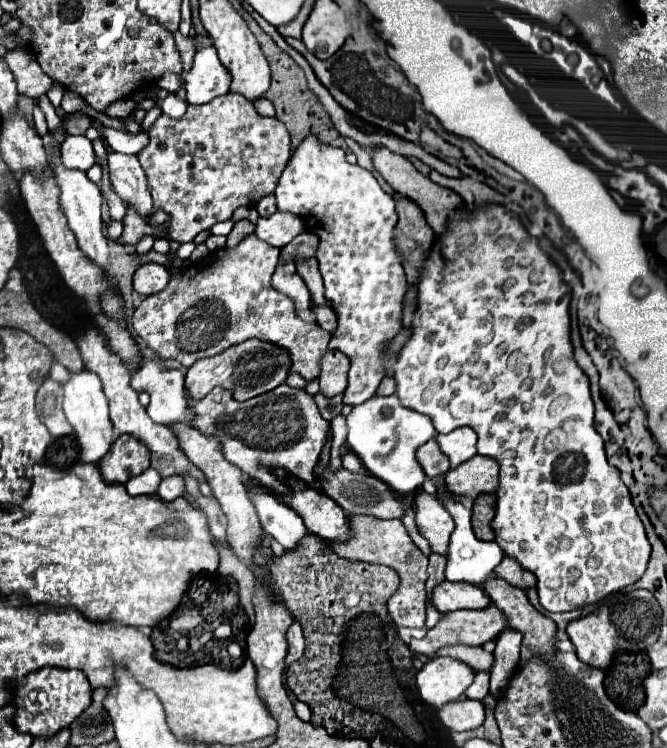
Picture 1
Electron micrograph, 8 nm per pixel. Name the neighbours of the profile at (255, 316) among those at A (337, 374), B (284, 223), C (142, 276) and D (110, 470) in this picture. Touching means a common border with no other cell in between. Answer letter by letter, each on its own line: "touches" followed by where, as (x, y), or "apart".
A: touches (320, 364)
B: touches (266, 242)
C: touches (160, 290)
D: apart

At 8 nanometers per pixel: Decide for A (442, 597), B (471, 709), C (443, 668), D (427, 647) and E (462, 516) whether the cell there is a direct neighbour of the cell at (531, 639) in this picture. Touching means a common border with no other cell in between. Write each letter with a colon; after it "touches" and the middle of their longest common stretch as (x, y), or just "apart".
A: touches (487, 594)
B: apart
C: apart
D: touches (501, 612)
E: touches (487, 579)

